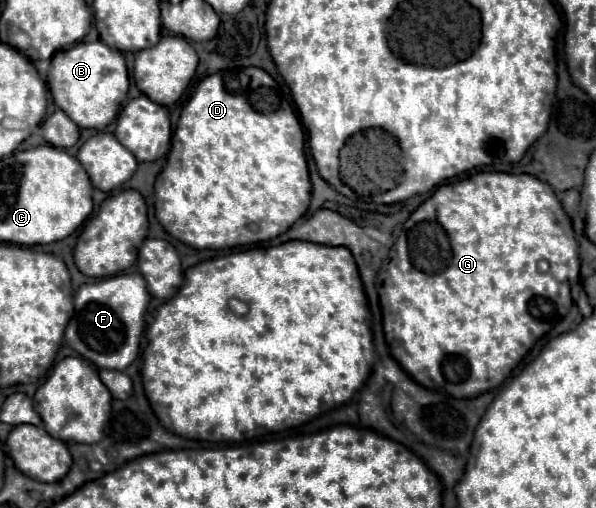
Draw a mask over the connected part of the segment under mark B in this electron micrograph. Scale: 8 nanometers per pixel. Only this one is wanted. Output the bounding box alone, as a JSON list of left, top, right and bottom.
[48,41,129,129]

